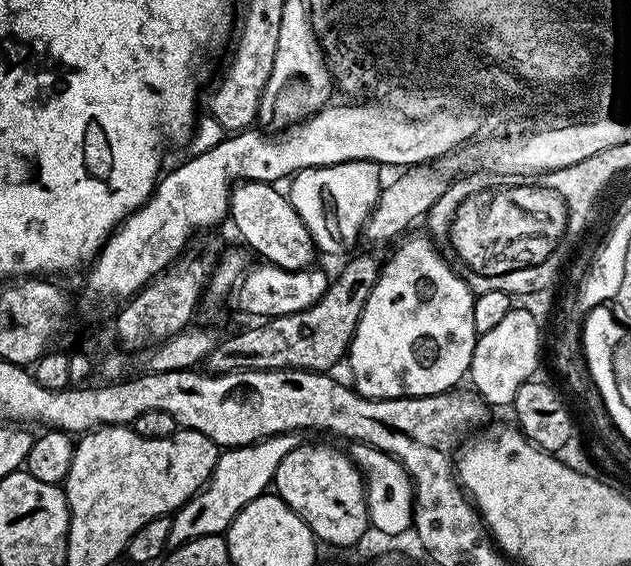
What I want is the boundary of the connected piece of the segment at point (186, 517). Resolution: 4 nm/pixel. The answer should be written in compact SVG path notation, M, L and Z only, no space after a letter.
M276 434L249 446L222 449L209 481L172 515L169 546L176 548L199 536L224 535L241 509L273 486L273 477L283 456L298 444L297 434Z

